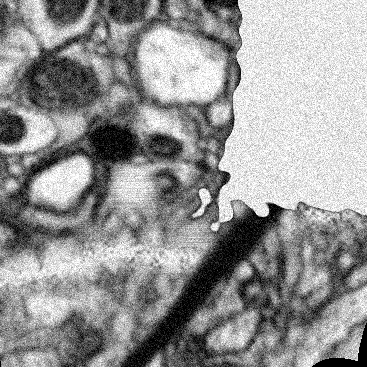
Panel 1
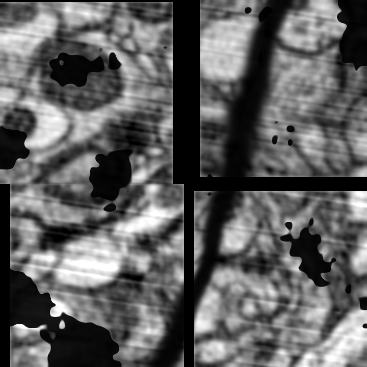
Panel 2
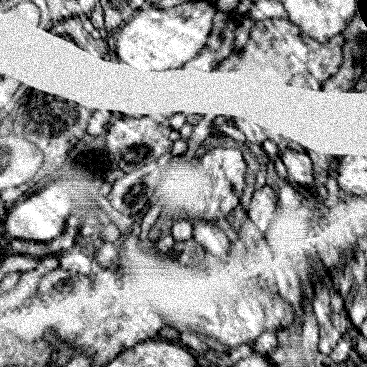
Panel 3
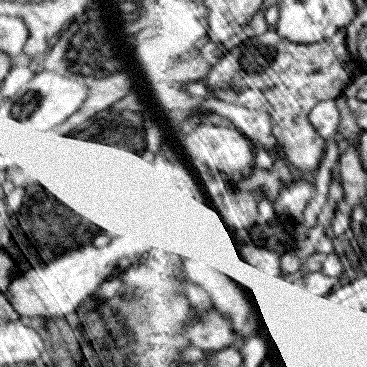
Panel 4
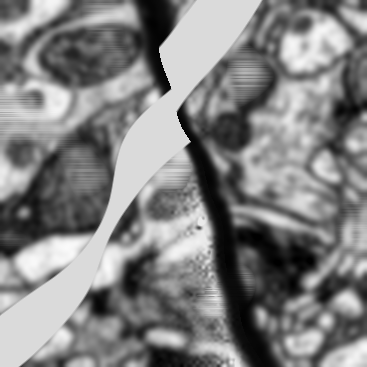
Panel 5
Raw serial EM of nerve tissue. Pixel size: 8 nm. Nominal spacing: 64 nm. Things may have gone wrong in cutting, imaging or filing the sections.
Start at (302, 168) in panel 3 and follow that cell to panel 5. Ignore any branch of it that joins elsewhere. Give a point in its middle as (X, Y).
(325, 167)

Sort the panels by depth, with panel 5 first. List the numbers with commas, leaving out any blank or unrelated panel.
5, 4, 2, 1, 3

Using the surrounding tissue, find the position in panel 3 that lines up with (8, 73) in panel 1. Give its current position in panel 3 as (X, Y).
(5, 95)

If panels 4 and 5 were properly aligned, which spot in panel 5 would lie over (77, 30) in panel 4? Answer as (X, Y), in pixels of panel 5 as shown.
(46, 45)

